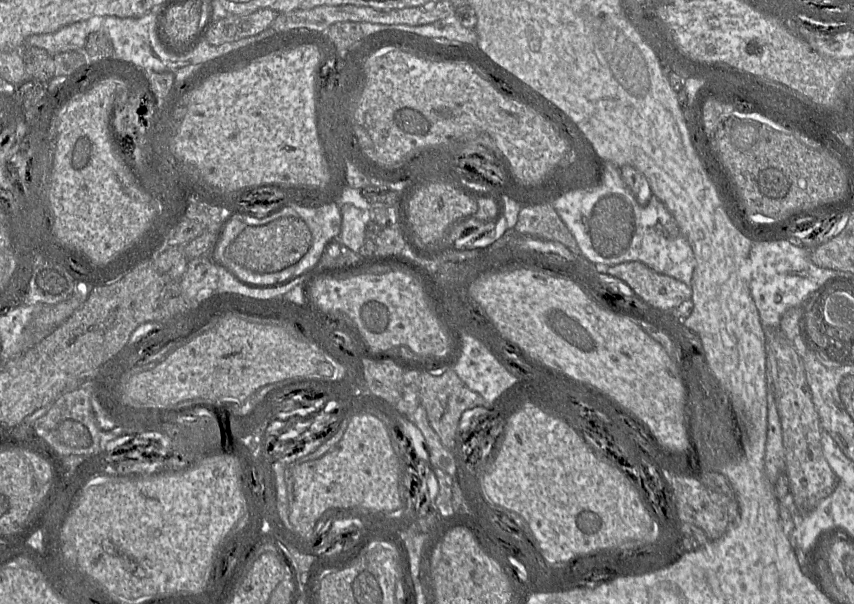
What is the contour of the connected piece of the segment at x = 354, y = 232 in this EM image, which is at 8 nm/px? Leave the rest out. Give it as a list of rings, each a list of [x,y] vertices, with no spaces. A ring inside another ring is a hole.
[[[351,204],[340,206],[342,217],[337,243],[343,243],[358,252],[365,241],[365,226],[372,219],[372,210],[363,210]]]

